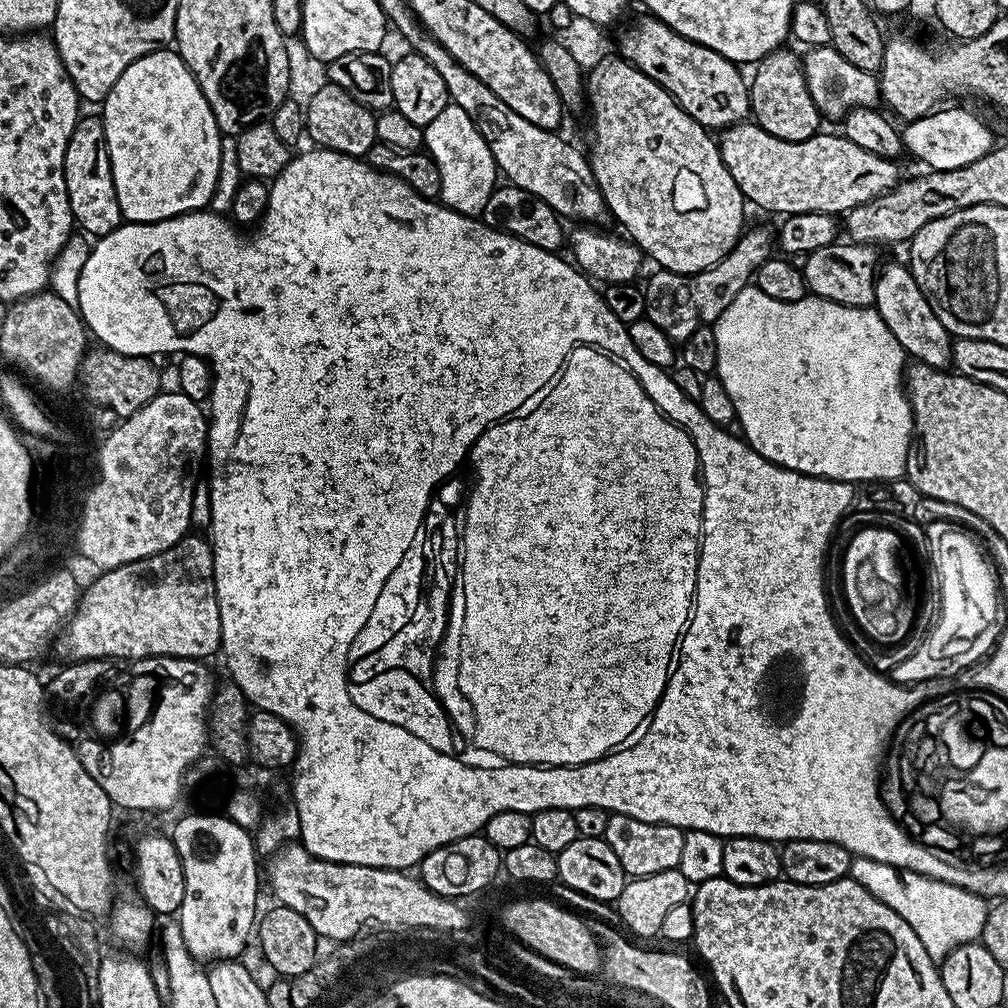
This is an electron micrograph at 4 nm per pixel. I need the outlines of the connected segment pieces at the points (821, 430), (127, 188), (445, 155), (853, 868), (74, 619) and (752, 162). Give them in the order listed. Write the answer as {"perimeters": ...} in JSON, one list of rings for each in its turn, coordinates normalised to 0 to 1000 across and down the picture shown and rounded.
{"perimeters":[[[[743,284],[735,288],[732,296],[728,296],[724,304],[720,304],[720,308],[716,308],[708,324],[712,335],[712,359],[708,371],[714,376],[716,383],[720,383],[720,391],[724,391],[728,399],[729,420],[734,421],[733,428],[737,436],[752,450],[756,450],[756,454],[780,466],[788,466],[801,472],[814,472],[820,476],[837,476],[846,482],[860,477],[889,476],[898,471],[901,445],[905,442],[905,400],[901,398],[897,382],[899,350],[895,343],[891,343],[891,335],[883,331],[883,323],[875,319],[868,305],[835,304],[831,300],[816,298],[813,294],[805,292],[792,300],[772,300],[772,296],[764,296],[764,292],[756,292],[756,288]]],[[[150,52],[129,62],[129,65],[121,69],[121,77],[113,81],[109,93],[103,98],[101,118],[113,188],[117,192],[119,213],[124,219],[152,222],[207,205],[216,177],[220,132],[212,121],[212,113],[208,109],[208,101],[204,101],[204,93],[200,93],[192,73],[188,73],[178,52]]],[[[445,101],[433,117],[420,128],[420,144],[437,171],[436,198],[446,207],[463,214],[475,215],[486,192],[494,185],[495,167],[490,155],[462,109]]],[[[846,849],[841,869],[859,879],[871,895],[879,895],[907,927],[919,938],[919,946],[927,953],[934,953],[941,948],[950,938],[966,937],[973,932],[975,920],[978,919],[982,897],[979,892],[957,881],[916,869],[910,865],[896,865],[893,861],[879,855],[867,855],[867,851]]],[[[198,530],[183,532],[165,547],[98,568],[99,572],[79,588],[75,606],[67,614],[58,640],[68,656],[117,655],[134,657],[141,653],[168,651],[205,656],[219,646],[220,613],[212,581],[210,541]]],[[[735,121],[713,132],[714,156],[743,203],[774,210],[775,215],[801,210],[838,212],[893,182],[890,160],[863,153],[826,131],[813,129],[800,140],[784,141],[762,133],[749,121]]]]}

